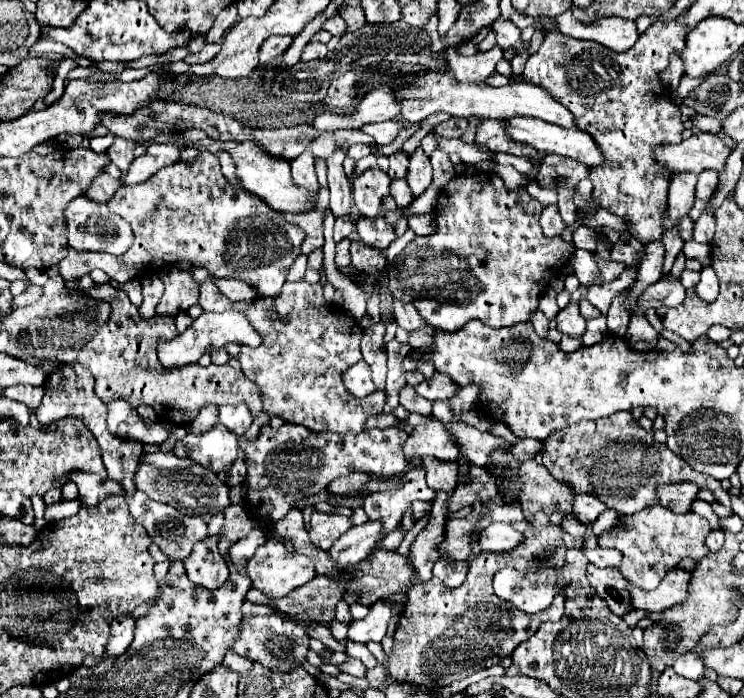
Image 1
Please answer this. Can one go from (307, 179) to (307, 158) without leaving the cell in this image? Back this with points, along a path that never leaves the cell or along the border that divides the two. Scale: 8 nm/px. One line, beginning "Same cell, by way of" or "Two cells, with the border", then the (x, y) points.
Same cell, by way of (307, 169)

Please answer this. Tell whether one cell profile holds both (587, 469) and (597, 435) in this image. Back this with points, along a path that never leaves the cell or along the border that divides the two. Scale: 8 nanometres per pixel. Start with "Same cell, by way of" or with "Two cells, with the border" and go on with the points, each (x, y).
Same cell, by way of (594, 452)

